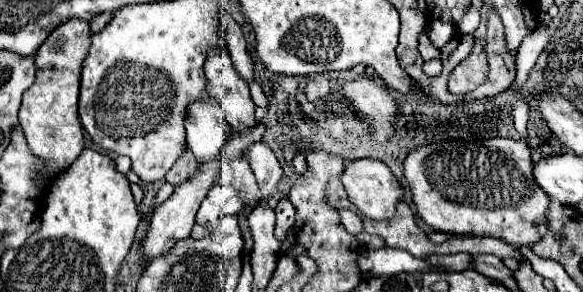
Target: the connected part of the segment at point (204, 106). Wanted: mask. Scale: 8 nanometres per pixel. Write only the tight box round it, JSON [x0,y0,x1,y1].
[187,101,229,163]

